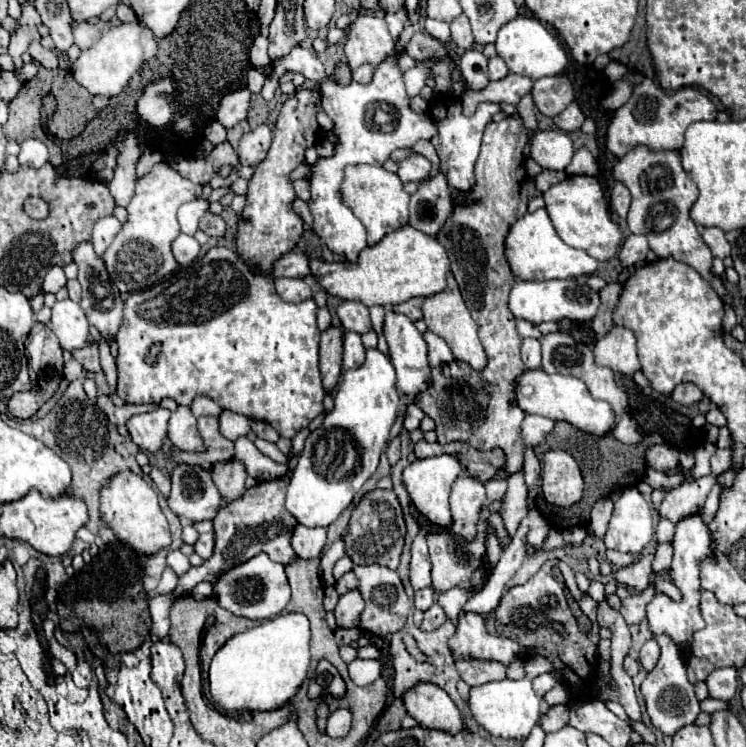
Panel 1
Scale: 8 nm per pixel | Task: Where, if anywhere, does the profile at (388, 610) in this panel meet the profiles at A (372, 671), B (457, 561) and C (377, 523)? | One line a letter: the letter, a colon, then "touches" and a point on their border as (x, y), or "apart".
A: apart
B: apart
C: touches (376, 563)

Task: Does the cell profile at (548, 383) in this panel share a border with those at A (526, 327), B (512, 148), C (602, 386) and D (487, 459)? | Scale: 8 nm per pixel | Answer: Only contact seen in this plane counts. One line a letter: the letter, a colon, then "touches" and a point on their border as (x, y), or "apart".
A: apart
B: touches (515, 394)
C: touches (585, 385)
D: apart

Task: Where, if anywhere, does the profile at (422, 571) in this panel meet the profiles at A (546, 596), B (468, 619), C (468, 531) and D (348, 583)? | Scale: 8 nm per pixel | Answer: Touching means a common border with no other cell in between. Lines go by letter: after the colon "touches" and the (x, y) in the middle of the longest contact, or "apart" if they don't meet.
A: apart
B: apart
C: apart
D: apart

